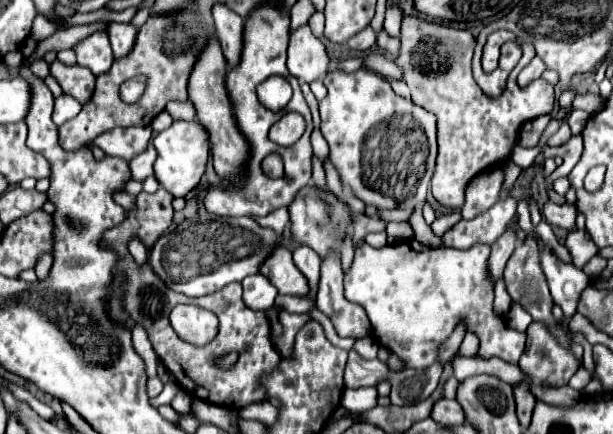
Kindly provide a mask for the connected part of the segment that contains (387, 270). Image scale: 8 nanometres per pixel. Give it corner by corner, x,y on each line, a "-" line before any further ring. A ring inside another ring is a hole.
406,240
394,246
372,248
370,244
360,244
354,254
350,272
344,276
344,296
350,302
360,304
376,330
376,342
388,346
390,352
400,356
408,368
428,368
436,360
440,342
454,330
454,324
464,320
468,330
474,330
480,336
480,356
490,358
498,356
506,362
516,364
524,352
526,336
506,326
504,318
496,316
492,310
494,288
486,278
486,262
490,256
490,246
476,244
468,250
454,248
430,248
422,246
416,240

